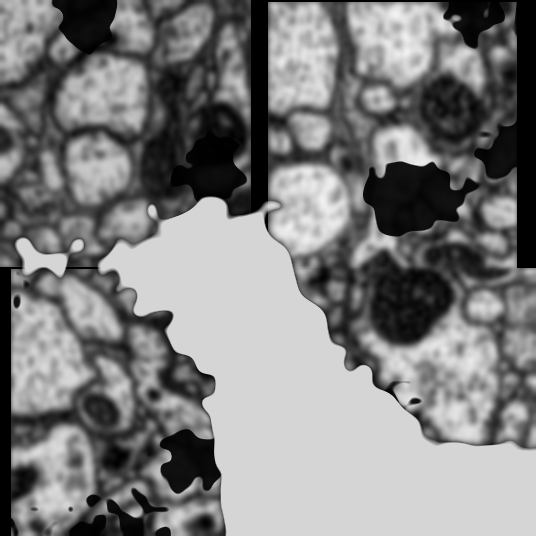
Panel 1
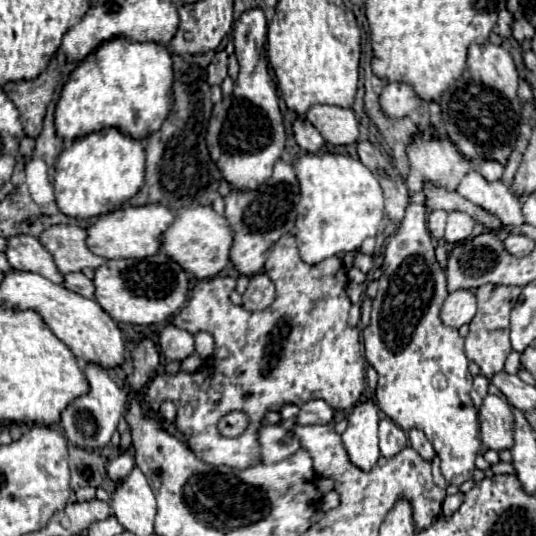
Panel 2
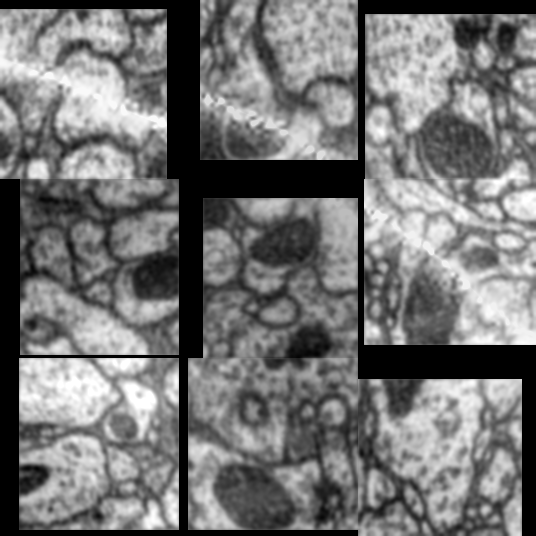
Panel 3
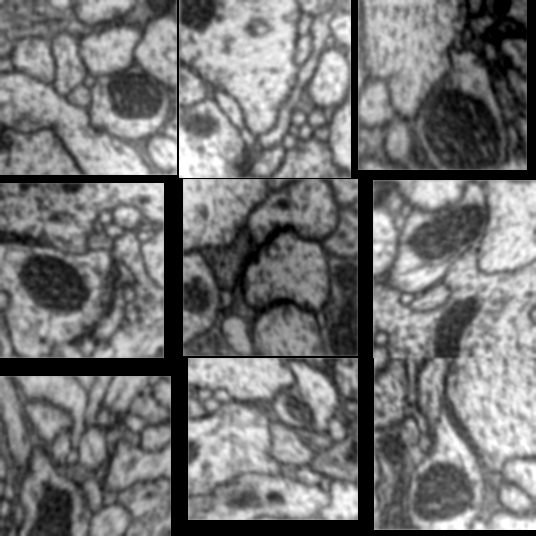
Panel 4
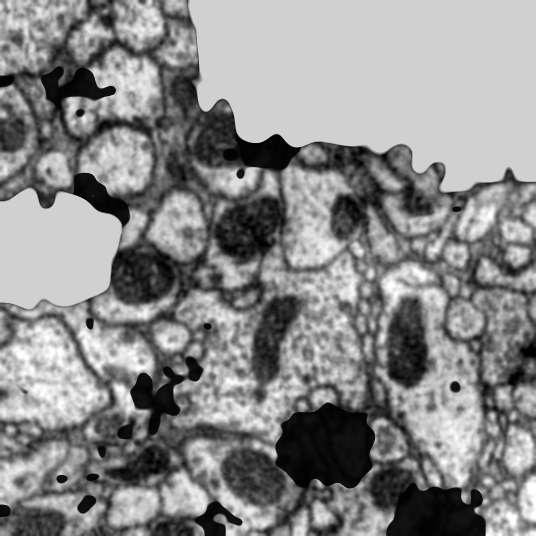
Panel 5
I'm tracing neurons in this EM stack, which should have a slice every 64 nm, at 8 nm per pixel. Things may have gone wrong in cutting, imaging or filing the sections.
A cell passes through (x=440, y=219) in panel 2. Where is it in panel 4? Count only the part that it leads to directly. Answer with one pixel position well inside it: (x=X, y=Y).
(x=62, y=447)

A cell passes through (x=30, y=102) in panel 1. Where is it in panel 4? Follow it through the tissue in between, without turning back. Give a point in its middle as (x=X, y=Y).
(x=226, y=263)

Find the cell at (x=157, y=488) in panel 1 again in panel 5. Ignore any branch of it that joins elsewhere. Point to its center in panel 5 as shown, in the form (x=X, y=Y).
(x=183, y=499)

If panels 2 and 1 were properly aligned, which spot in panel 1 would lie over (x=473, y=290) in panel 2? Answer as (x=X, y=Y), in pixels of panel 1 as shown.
(x=494, y=289)

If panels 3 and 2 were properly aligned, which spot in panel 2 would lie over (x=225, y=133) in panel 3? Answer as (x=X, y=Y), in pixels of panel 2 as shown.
(x=210, y=133)

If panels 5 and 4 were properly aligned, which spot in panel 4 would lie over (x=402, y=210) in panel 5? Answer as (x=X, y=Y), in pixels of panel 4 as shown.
(x=39, y=413)

